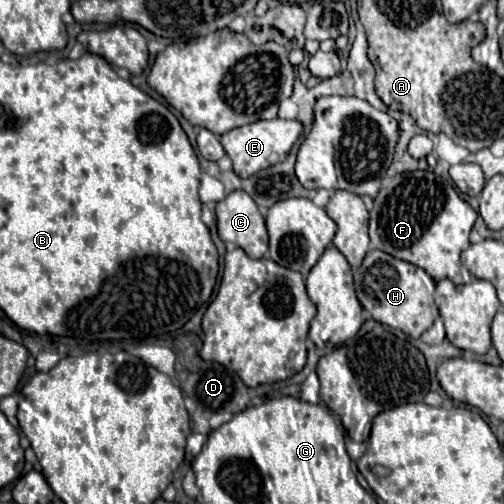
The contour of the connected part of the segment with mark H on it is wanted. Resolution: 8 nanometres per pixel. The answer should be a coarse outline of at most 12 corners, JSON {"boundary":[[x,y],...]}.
{"boundary":[[371,249],[355,291],[413,339],[435,321],[419,267]]}

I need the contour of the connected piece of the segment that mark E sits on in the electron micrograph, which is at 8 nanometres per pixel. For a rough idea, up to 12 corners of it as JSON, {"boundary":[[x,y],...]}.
{"boundary":[[299,119],[255,121],[223,135],[239,177],[289,155]]}

